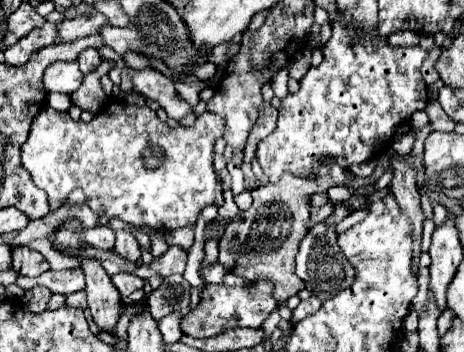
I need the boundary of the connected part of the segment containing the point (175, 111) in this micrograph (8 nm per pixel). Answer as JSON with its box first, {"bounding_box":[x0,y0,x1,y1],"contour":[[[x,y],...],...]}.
{"bounding_box":[128,68,192,118],"contour":[[[128,68],[128,74],[134,84],[134,90],[144,94],[150,100],[158,100],[170,118],[184,118],[192,110],[186,100],[178,98],[174,82],[162,76],[160,72],[150,68],[144,68],[144,70]]]}

